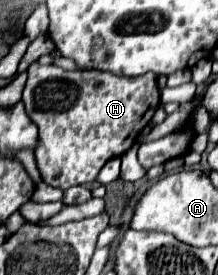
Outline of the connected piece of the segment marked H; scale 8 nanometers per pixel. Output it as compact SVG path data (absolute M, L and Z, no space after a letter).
M32 62L28 66L28 80L24 86L22 102L28 116L38 126L38 146L34 148L36 166L42 176L42 182L66 190L78 184L92 184L102 170L102 166L116 156L122 156L138 140L140 132L150 124L156 108L160 106L160 88L156 84L156 74L142 76L114 76L102 70L76 70L68 72L54 64L42 66Z

